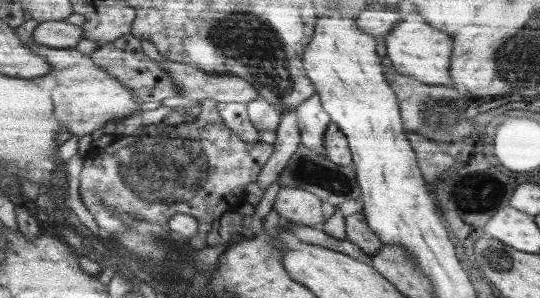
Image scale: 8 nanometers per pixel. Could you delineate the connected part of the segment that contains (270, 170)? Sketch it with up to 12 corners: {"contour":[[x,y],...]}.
{"contour":[[296,108],[282,112],[277,151],[258,176],[266,191],[279,179],[301,147]]}

